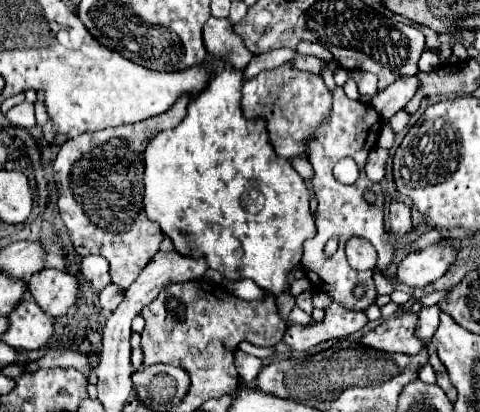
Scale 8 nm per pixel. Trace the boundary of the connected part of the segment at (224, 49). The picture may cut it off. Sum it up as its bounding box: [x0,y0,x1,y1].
[203,16,253,68]

